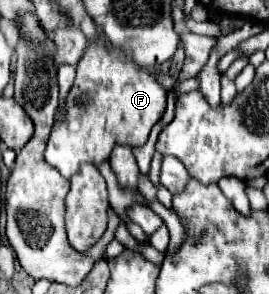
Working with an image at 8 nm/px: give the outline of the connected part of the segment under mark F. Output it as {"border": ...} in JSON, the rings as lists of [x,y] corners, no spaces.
{"border":[[[100,31],[98,37],[88,39],[88,47],[76,65],[76,81],[46,147],[46,163],[70,179],[78,173],[80,163],[100,165],[106,161],[116,143],[130,147],[144,145],[164,109],[166,89],[160,81],[142,69],[124,49],[112,47]]]}

